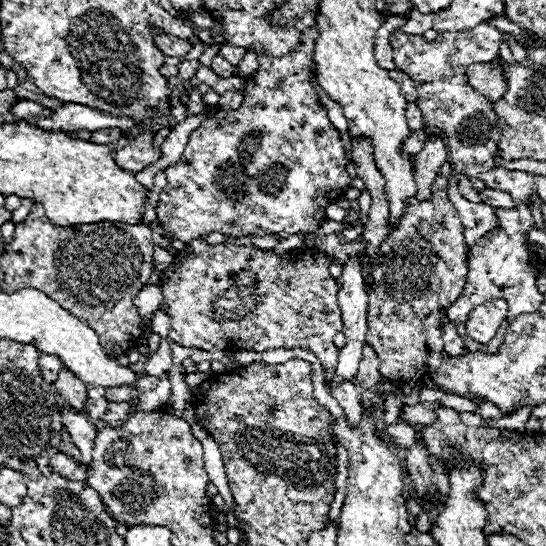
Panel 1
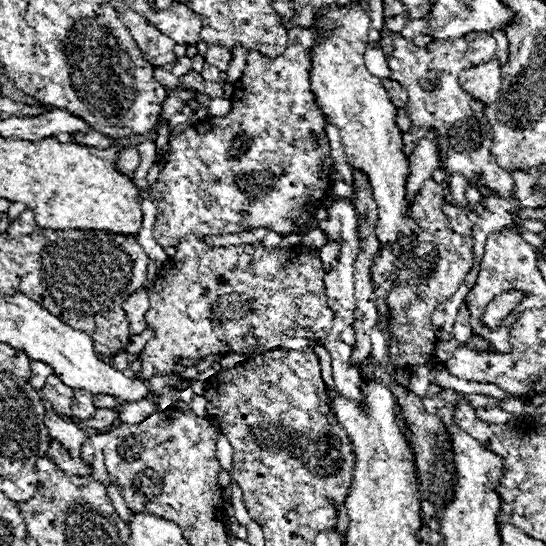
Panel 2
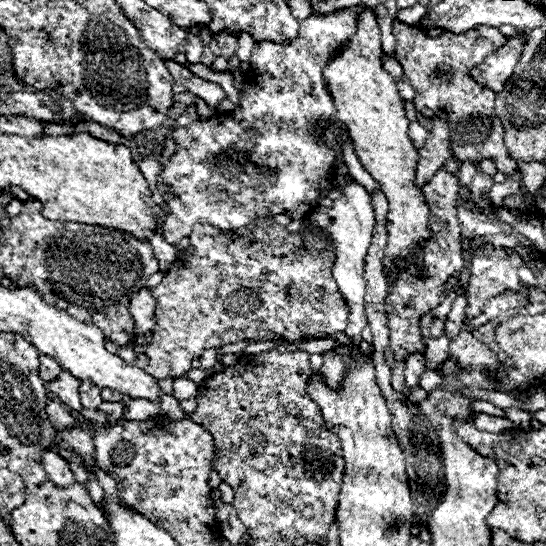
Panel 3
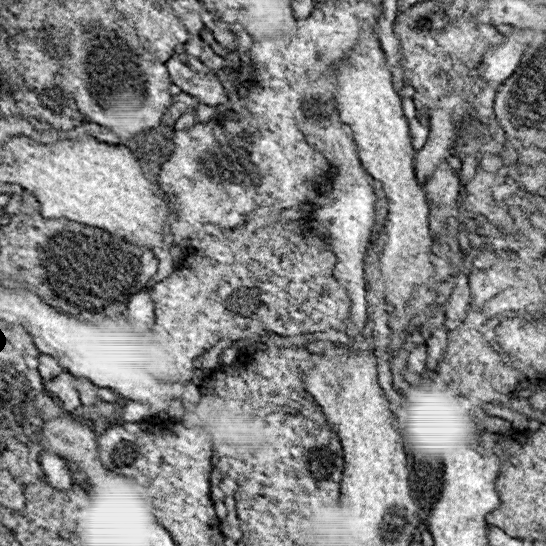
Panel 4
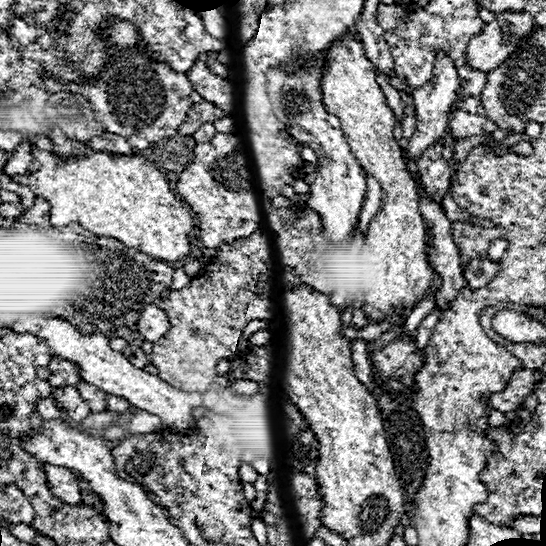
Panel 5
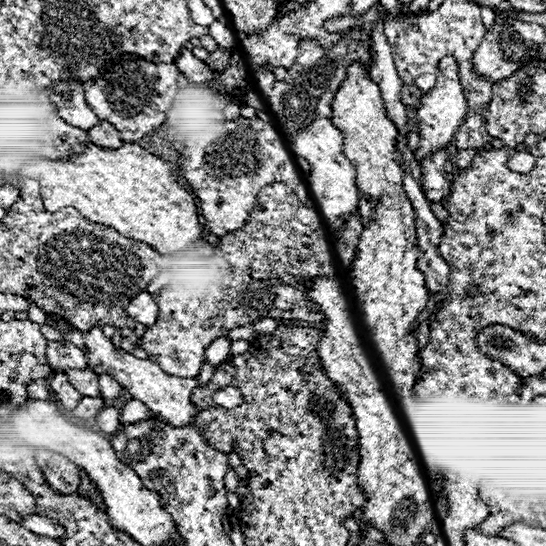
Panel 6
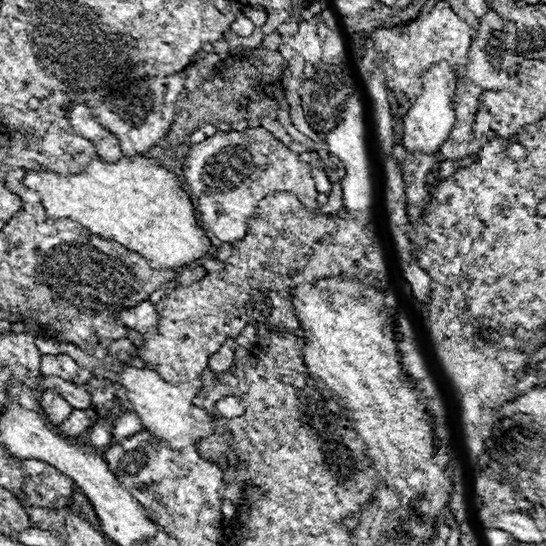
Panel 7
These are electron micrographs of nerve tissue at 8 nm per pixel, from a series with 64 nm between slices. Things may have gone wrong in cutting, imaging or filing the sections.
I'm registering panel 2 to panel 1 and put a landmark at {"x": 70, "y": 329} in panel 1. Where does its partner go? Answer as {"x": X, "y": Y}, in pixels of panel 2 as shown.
{"x": 60, "y": 335}

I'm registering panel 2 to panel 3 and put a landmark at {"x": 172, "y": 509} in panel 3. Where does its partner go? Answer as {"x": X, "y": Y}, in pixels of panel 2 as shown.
{"x": 182, "y": 503}

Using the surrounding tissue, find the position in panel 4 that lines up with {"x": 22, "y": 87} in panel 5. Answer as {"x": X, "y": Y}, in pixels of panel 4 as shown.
{"x": 9, "y": 77}

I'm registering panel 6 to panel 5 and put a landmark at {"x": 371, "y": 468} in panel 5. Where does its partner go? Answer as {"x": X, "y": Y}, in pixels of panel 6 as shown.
{"x": 404, "y": 471}

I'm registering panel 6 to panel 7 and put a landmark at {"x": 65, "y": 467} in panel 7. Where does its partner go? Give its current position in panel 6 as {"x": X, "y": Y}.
{"x": 73, "y": 455}

